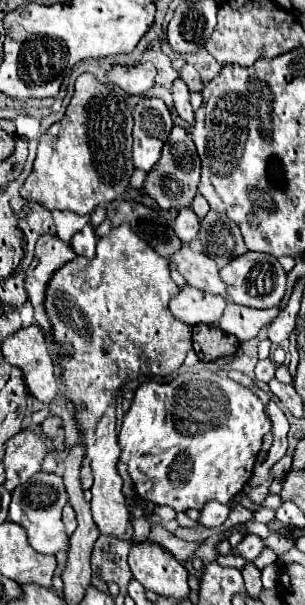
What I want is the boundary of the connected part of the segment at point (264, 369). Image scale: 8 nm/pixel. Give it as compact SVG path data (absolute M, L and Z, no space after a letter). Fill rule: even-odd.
M264 359L264 361L258 361L254 373L256 373L256 379L268 383L272 377L274 377L274 371L276 371L276 363L272 359Z

